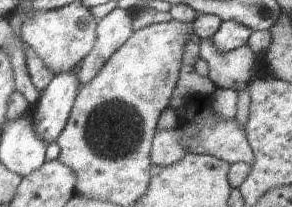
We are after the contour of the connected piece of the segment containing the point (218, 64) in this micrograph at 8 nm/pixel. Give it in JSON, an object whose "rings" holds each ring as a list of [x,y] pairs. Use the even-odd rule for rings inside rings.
{"rings":[[[201,40],[199,58],[207,62],[208,77],[217,88],[230,89],[236,83],[247,84],[256,70],[262,67],[261,62],[256,63],[256,56],[247,44],[221,54],[211,40]]]}

